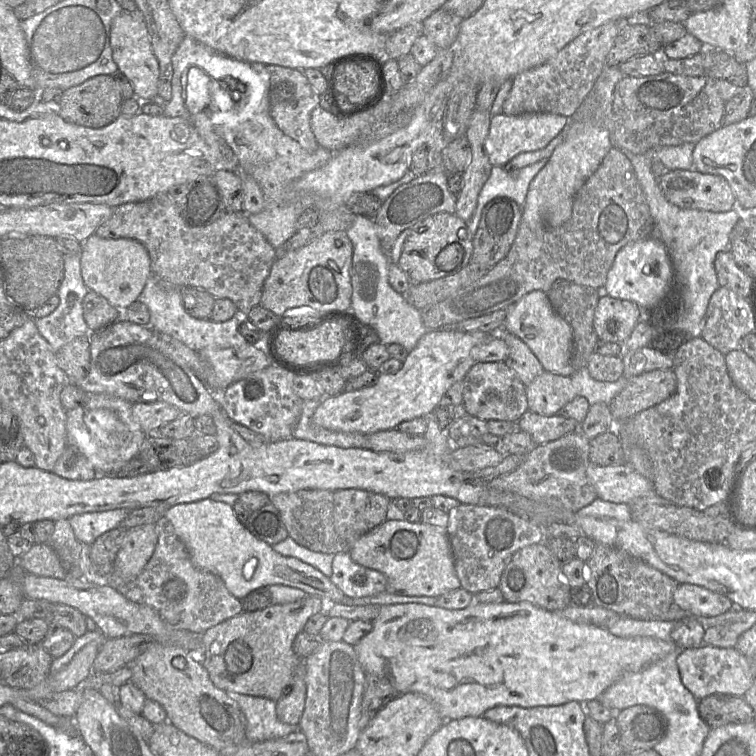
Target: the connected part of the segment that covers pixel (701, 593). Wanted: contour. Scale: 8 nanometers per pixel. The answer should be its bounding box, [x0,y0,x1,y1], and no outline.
[673,583,734,617]

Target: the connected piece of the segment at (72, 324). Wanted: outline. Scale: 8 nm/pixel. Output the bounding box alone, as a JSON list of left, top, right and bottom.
[35,255,92,352]

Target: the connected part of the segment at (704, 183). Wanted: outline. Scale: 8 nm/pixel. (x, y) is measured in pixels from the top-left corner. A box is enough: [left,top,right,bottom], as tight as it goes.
[659,169,737,212]

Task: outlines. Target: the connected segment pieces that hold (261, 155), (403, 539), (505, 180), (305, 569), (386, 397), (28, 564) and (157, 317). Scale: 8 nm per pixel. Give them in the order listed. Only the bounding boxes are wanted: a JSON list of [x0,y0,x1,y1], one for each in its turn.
[[163,35,333,250],[349,520,461,597],[465,159,548,238],[164,498,351,604],[313,329,490,435],[17,542,67,579],[137,275,247,352]]

